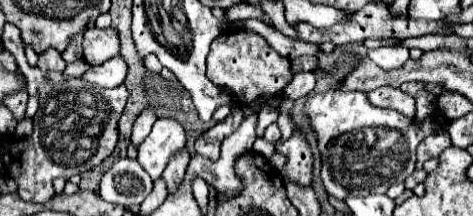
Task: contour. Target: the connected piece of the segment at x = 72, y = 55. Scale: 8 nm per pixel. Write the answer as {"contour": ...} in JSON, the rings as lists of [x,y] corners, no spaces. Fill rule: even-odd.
{"contour":[[[80,32],[80,34],[76,34],[76,36],[70,38],[68,48],[62,52],[62,58],[64,58],[66,62],[74,62],[76,58],[82,56],[82,40],[84,40],[84,32]]]}

